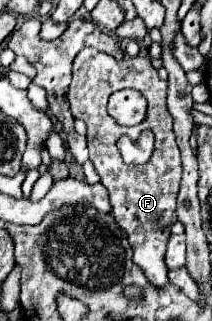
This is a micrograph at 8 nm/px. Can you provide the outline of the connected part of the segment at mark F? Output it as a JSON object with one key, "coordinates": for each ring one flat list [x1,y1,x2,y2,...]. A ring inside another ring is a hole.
{"coordinates":[[85,48,73,60,73,82,67,92,73,118,81,118,87,124,87,144,91,152,91,162,97,174,101,176,101,184,109,192,113,216,117,224,125,230,127,240,133,248,133,262,145,272,145,278,157,288,163,288,169,284,169,278,167,278,169,268,165,264,165,250,171,238,171,226,173,222,177,222,175,198,177,198,179,182,183,174,181,152,179,152,179,146,171,130,173,120,165,104,165,90,167,90,167,82,163,82,157,76,157,70,151,66,149,58,125,56,121,62,117,62,109,58,109,54,103,54,93,48],[123,88,137,88,141,96,147,100,147,116,141,124,133,128,119,126,107,114,107,98,113,92,123,90],[147,128,153,130,155,134,153,160,141,166,125,164,115,146,119,136,141,132]]}

